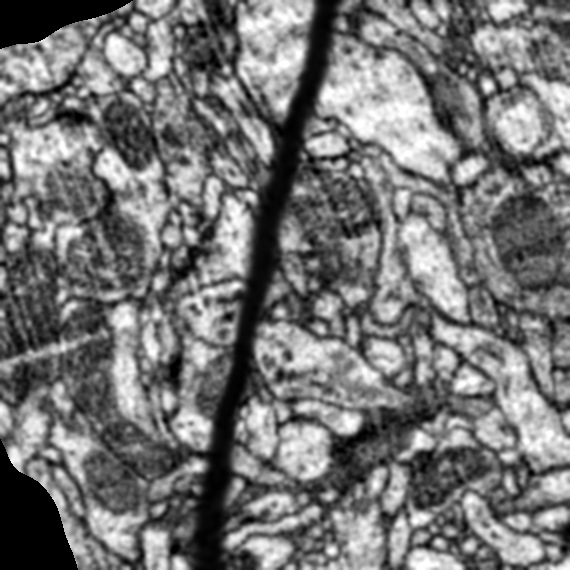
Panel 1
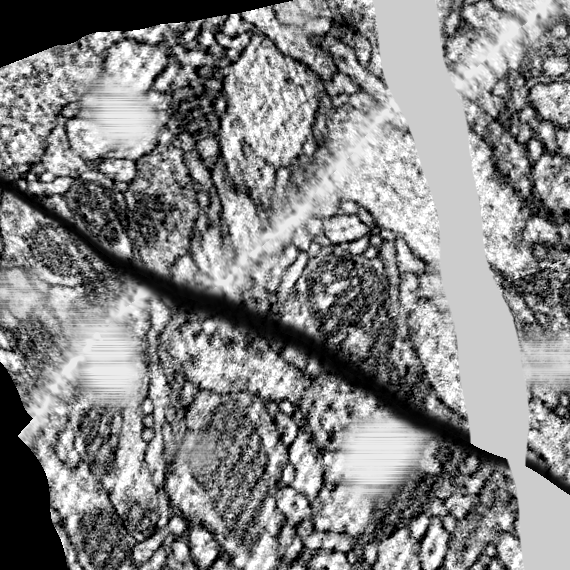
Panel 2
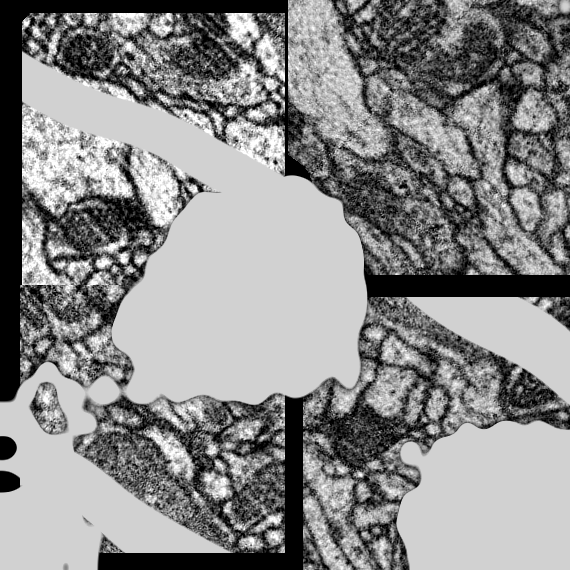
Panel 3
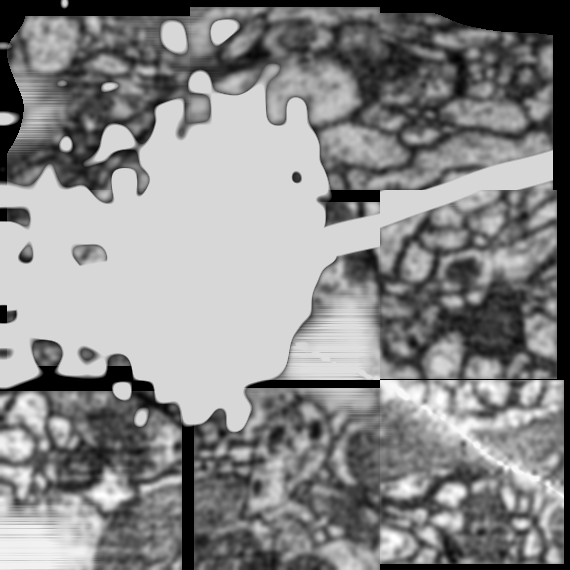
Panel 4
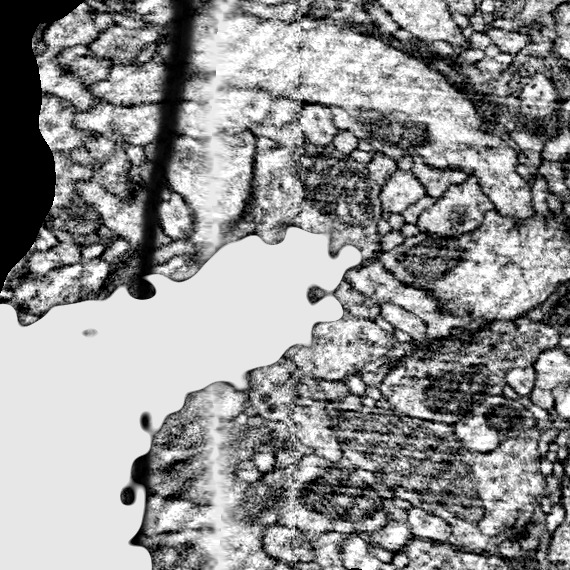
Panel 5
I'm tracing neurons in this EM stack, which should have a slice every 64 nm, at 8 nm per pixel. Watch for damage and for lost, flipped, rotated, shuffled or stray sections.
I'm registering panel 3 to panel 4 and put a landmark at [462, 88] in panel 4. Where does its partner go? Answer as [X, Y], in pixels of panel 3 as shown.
[462, 266]

